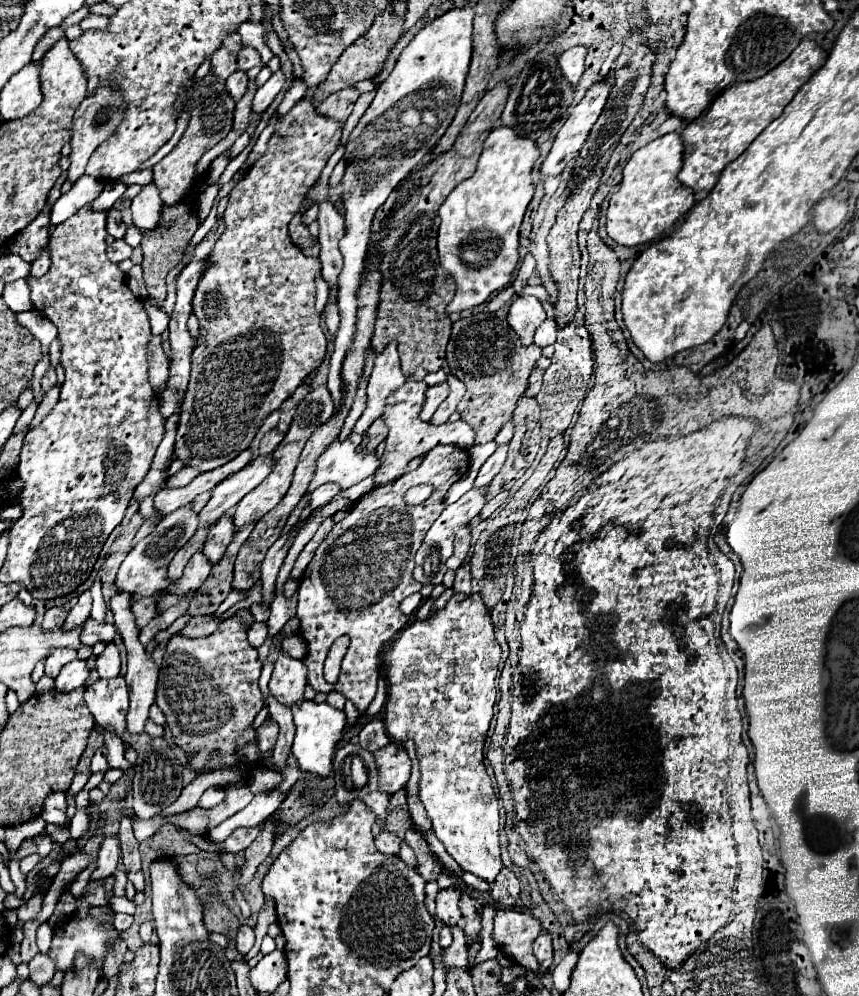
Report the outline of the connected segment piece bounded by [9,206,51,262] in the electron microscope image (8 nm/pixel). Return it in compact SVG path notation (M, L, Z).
M45 206L43 212L17 236L13 236L9 244L9 252L21 256L27 262L33 262L39 258L39 254L49 244L49 214L51 206Z

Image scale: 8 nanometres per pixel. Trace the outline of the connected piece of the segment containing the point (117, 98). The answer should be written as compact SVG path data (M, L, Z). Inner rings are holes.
M101 88L95 92L95 96L87 96L81 106L77 108L75 120L73 120L73 138L71 138L71 166L69 166L69 176L67 180L71 184L75 184L83 174L85 174L85 166L89 162L89 156L95 152L95 148L113 132L113 128L117 128L121 124L121 116L125 112L125 102L121 98L121 92L115 88Z

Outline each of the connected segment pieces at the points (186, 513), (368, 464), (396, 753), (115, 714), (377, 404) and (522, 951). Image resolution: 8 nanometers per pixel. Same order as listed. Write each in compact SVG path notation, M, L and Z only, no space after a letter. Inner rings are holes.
M187 504L183 508L177 508L175 512L163 516L163 520L157 524L157 528L147 538L143 538L127 554L127 558L123 560L123 564L119 568L115 586L121 588L121 590L131 592L135 598L153 596L153 594L165 590L167 584L169 584L169 580L167 580L167 566L173 560L173 556L177 554L177 548L183 548L193 538L193 534L197 532L197 524L199 524L197 512L193 512L191 504Z
M351 440L345 442L333 442L323 456L317 460L317 472L313 482L309 484L307 494L321 486L323 482L337 482L341 490L347 490L355 484L359 484L363 478L375 474L375 470L381 466L381 460L377 460L373 454L363 454L357 448L353 448Z
M391 742L381 748L381 756L377 756L375 762L379 768L379 788L383 792L395 794L407 784L411 776L411 760L401 744Z
M123 676L97 680L85 690L85 702L95 718L95 724L105 726L119 738L125 736L125 716L129 710L129 694Z
M389 342L381 354L375 358L375 368L367 384L367 410L359 418L353 432L363 434L375 418L383 414L383 408L387 404L387 398L405 382L405 376L401 372L399 354L397 354L397 342Z
M497 910L493 939L500 950L511 956L519 966L539 972L533 956L533 940L539 936L541 924L527 912ZM519 948L519 950L517 950Z

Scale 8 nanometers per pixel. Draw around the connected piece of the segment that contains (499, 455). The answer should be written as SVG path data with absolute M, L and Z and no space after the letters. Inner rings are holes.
M499 446L499 448L495 450L495 454L481 466L479 476L477 476L477 480L475 480L473 486L475 486L475 488L487 488L487 486L491 484L491 480L499 474L499 470L501 470L505 458L507 458L507 446Z

